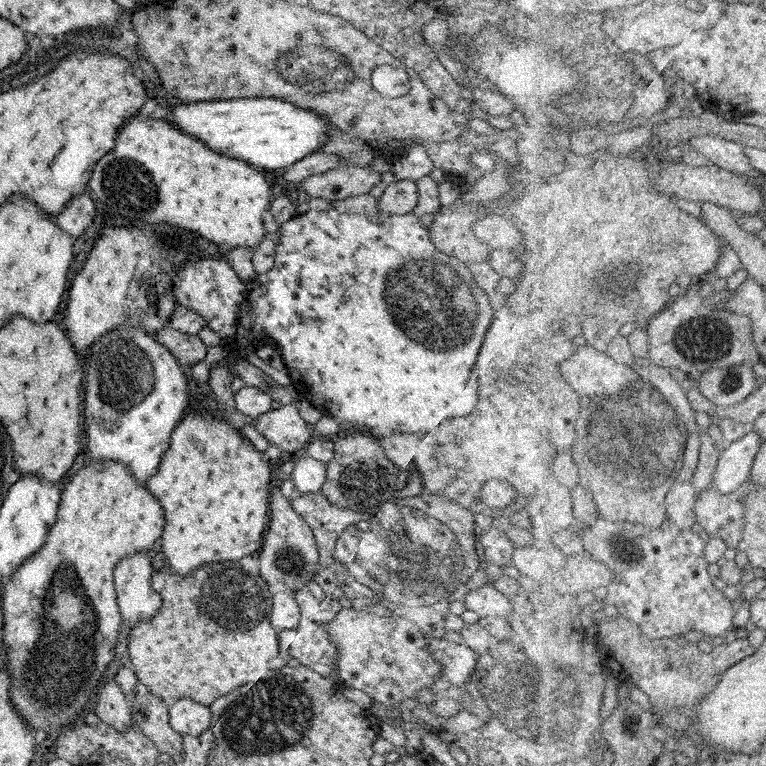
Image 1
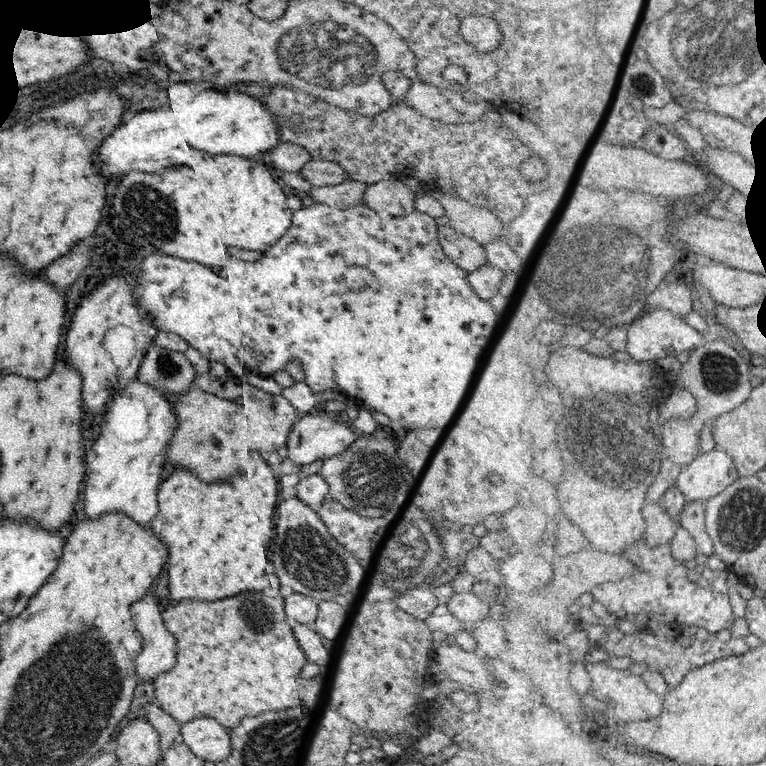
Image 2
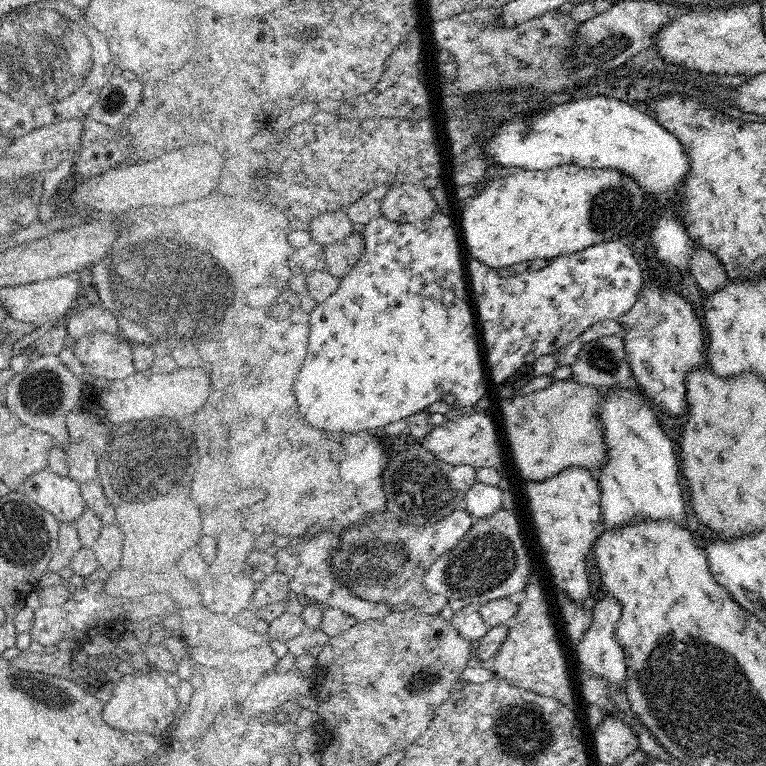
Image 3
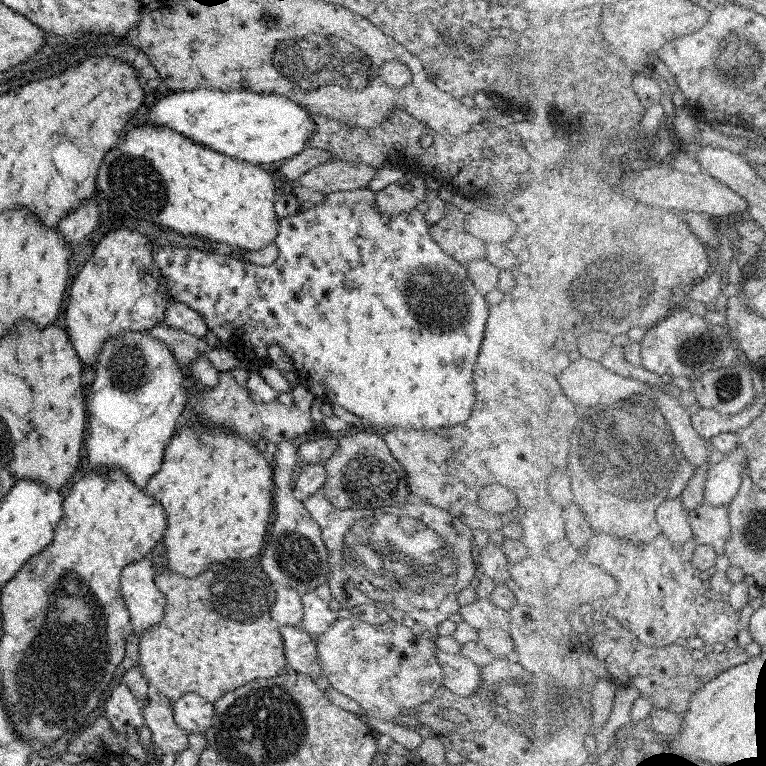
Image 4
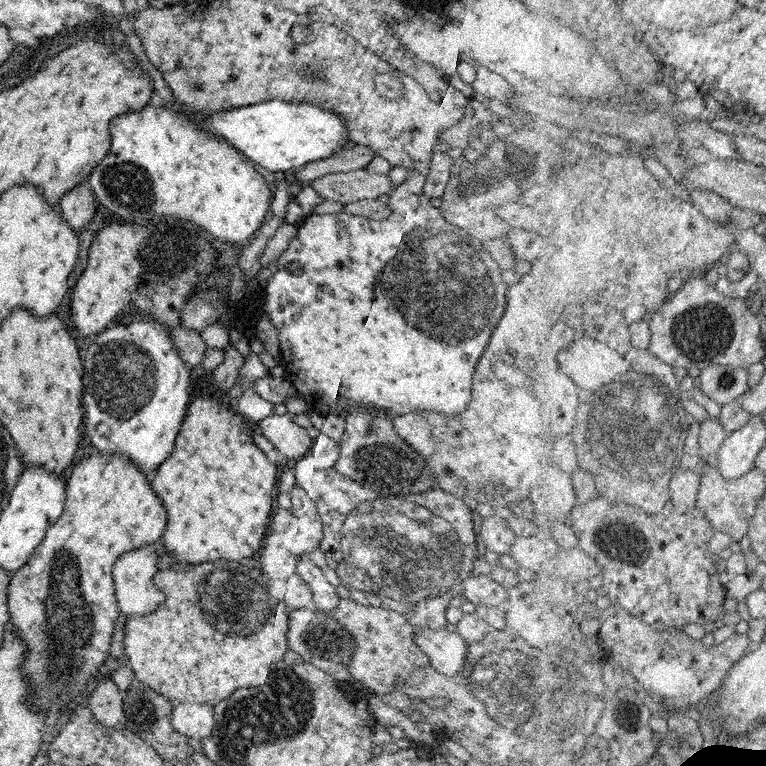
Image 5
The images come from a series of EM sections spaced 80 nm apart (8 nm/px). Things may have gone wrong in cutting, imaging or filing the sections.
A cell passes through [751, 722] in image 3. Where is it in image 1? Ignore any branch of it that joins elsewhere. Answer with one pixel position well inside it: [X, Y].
[61, 617]

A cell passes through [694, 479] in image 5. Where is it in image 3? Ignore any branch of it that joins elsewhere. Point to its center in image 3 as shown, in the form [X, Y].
[105, 548]

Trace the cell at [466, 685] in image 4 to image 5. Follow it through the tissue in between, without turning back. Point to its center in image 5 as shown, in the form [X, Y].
[446, 652]

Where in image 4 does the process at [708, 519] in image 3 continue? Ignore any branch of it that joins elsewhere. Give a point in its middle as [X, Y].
[33, 380]

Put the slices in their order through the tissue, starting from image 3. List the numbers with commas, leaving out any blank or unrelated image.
3, 2, 4, 1, 5

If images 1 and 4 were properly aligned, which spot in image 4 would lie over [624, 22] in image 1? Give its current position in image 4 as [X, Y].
[629, 15]

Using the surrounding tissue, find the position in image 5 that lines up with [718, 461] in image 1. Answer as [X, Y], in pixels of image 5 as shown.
[716, 456]

